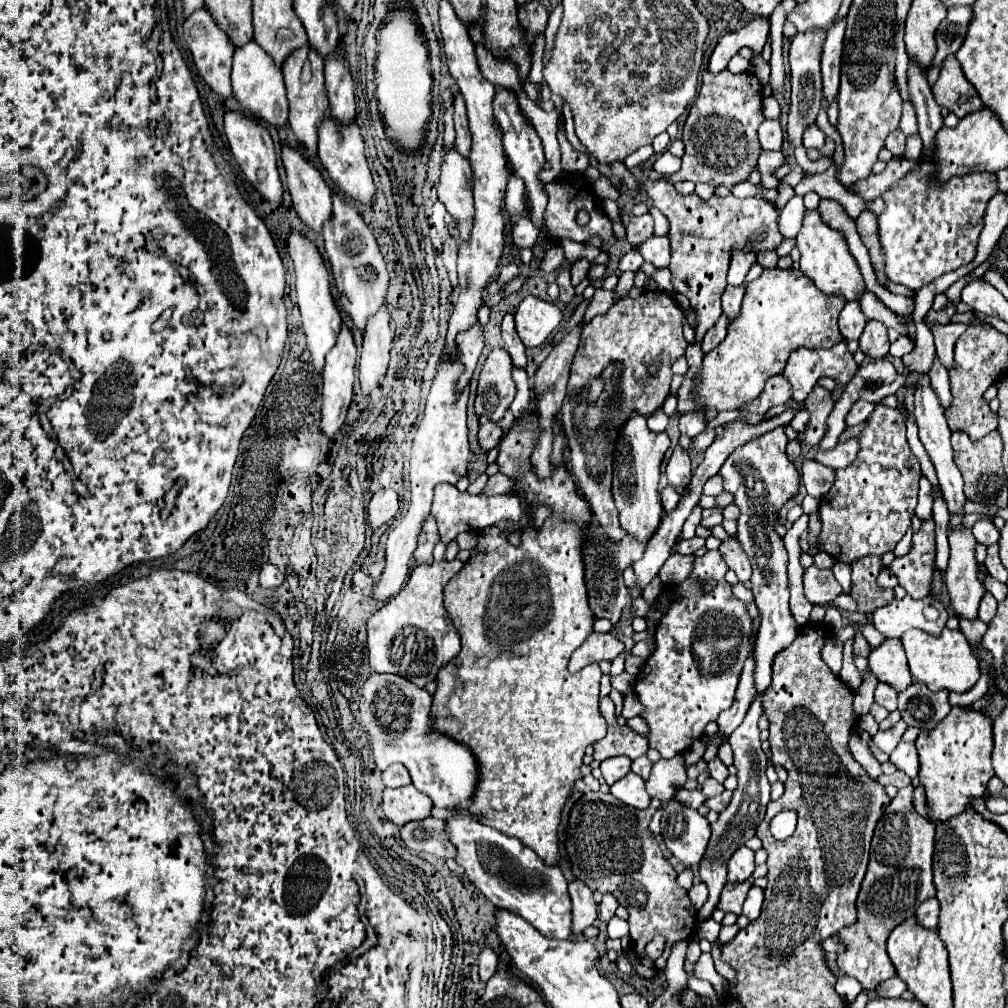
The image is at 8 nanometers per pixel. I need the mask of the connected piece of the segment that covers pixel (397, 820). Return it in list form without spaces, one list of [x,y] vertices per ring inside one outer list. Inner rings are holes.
[[[404,786],[404,788],[386,788],[384,790],[384,798],[382,798],[382,810],[386,814],[386,818],[398,826],[410,822],[410,820],[424,820],[430,810],[432,810],[432,800],[428,800],[428,796],[420,794],[414,786]],[[414,802],[420,802],[420,806]],[[420,812],[420,814],[414,814]]]

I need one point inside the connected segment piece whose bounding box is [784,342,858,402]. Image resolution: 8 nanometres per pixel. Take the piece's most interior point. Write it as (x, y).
(805, 367)

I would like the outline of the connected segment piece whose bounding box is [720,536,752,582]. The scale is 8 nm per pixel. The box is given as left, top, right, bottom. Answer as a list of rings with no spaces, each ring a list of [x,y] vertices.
[[[730,536],[728,540],[722,542],[720,554],[722,554],[724,562],[728,564],[728,568],[736,572],[736,576],[738,576],[740,582],[750,580],[750,572],[752,572],[752,570],[750,570],[750,560],[748,560],[746,552],[742,550],[740,542],[736,540],[736,536]]]

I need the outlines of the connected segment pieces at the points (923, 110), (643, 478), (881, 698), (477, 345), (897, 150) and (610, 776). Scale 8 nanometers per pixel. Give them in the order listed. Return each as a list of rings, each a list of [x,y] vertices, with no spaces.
[[[912,60],[908,70],[908,92],[920,122],[924,150],[918,164],[882,194],[884,210],[878,214],[878,236],[884,250],[884,272],[888,280],[918,290],[938,276],[968,264],[976,256],[978,236],[984,226],[982,218],[990,198],[998,194],[998,178],[996,172],[968,172],[944,184],[932,182],[930,176],[936,172],[936,132],[942,128],[944,120],[926,82],[926,72],[914,68]]]
[[[632,414],[628,424],[622,428],[620,440],[616,442],[612,494],[616,508],[620,512],[620,524],[628,534],[644,542],[652,538],[652,532],[658,528],[664,512],[658,500],[658,478],[660,478],[660,464],[668,446],[670,446],[668,434],[650,432],[646,420],[640,414]]]
[[[878,683],[874,692],[875,702],[886,708],[889,712],[897,709],[897,692],[888,684]]]
[[[476,322],[466,332],[460,332],[456,336],[456,344],[460,346],[460,356],[458,358],[464,364],[464,372],[462,372],[462,376],[460,376],[460,380],[456,384],[456,394],[458,394],[468,386],[468,382],[472,378],[472,372],[476,368],[476,362],[480,358],[480,352],[484,348],[484,334],[482,334],[480,322]]]
[[[894,130],[888,134],[886,138],[886,148],[894,154],[894,156],[902,156],[904,154],[904,146],[906,146],[906,136],[902,130]]]
[[[614,756],[614,758],[608,758],[600,764],[600,770],[602,770],[602,776],[608,784],[614,784],[616,780],[624,778],[628,772],[630,772],[630,760],[626,756]]]

